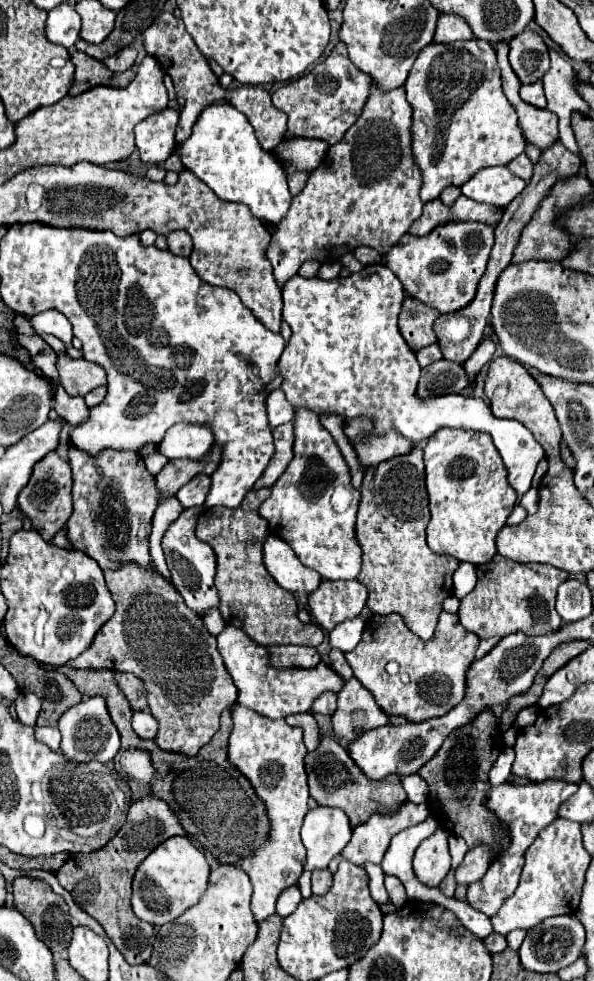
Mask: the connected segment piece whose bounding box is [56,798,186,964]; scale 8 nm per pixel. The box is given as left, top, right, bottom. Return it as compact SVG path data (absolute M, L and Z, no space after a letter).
M140 798L132 802L124 826L106 846L90 854L70 856L56 872L58 882L68 892L72 892L80 908L84 908L90 916L94 916L102 924L102 928L106 930L114 946L122 952L128 964L148 962L154 944L154 928L148 922L140 920L130 906L134 872L156 846L160 846L164 840L176 834L186 834L186 832L180 828L180 822L176 820L176 814L168 808L168 804L156 798Z

